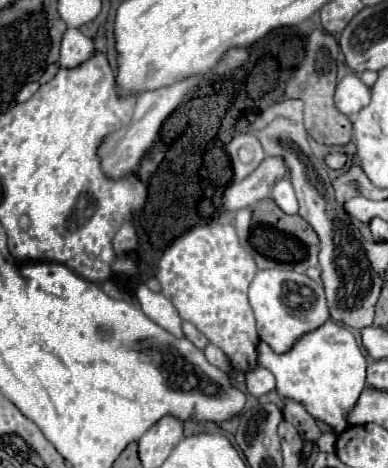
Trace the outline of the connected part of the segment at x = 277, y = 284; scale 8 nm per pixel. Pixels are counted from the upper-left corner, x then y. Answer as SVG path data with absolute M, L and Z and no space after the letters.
M262 269L256 273L254 281L250 283L248 301L256 315L260 339L266 341L276 353L288 351L300 335L314 331L316 327L320 327L322 323L326 323L330 319L322 283L312 281L304 273Z

